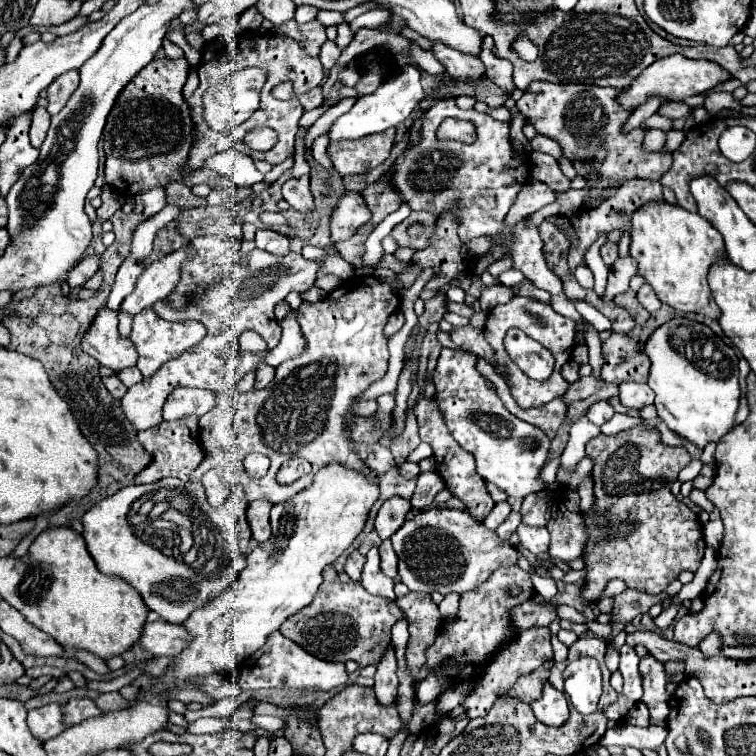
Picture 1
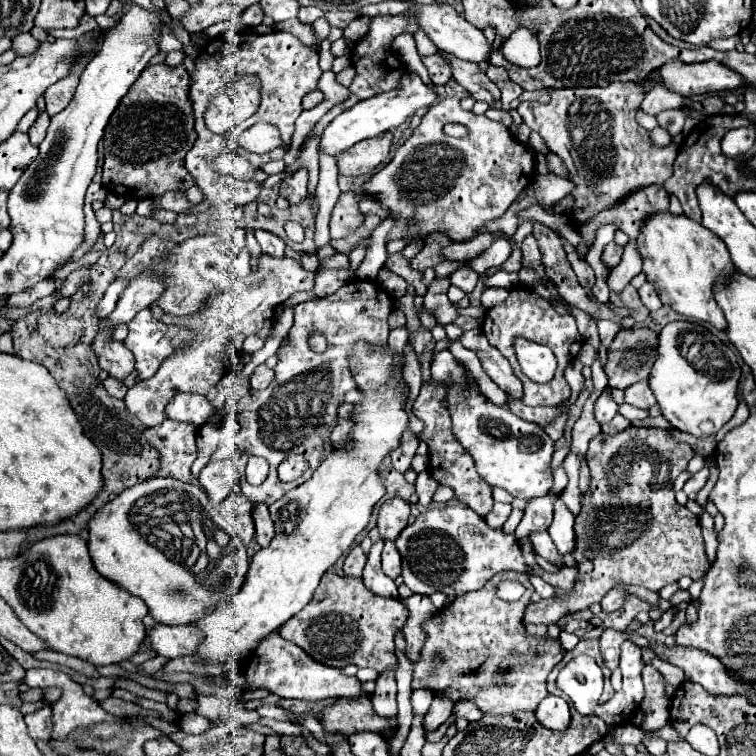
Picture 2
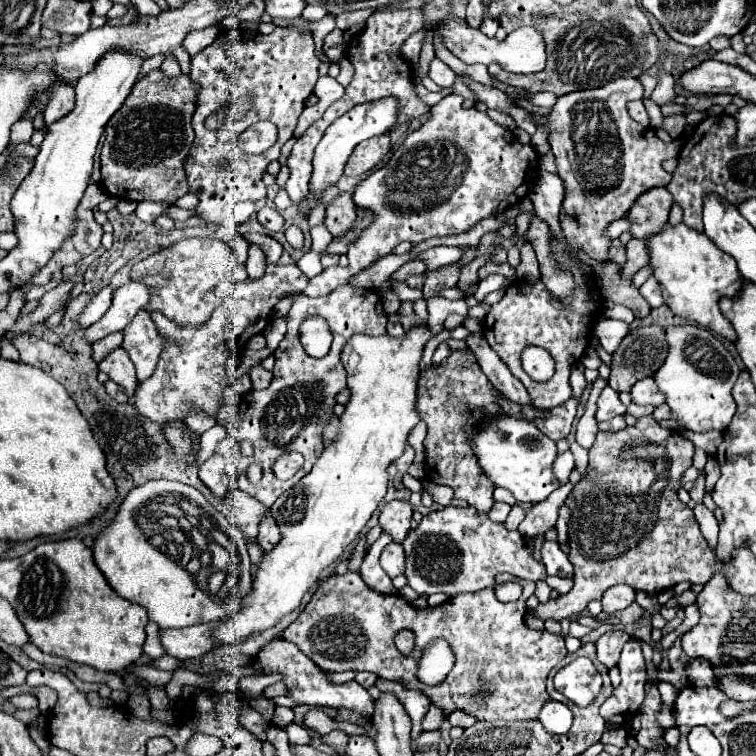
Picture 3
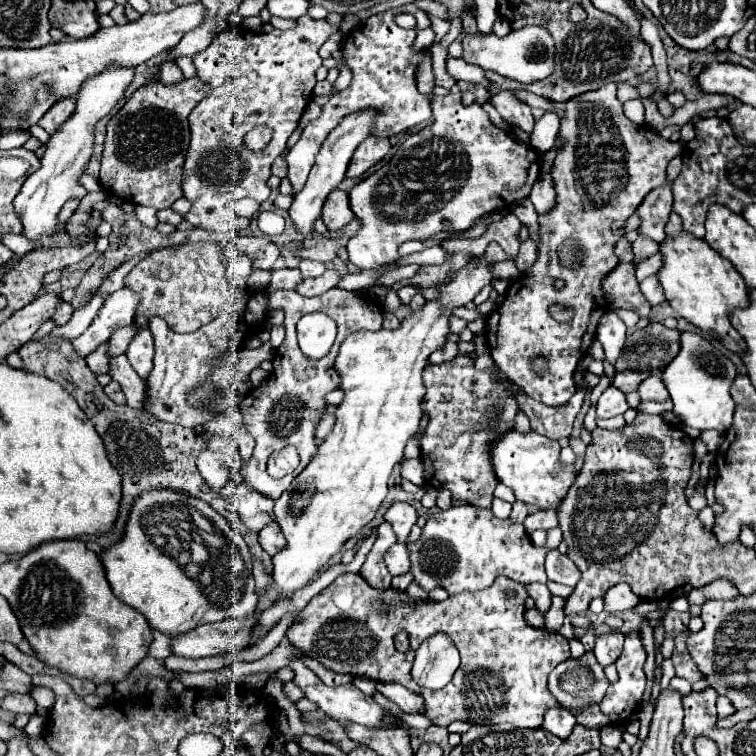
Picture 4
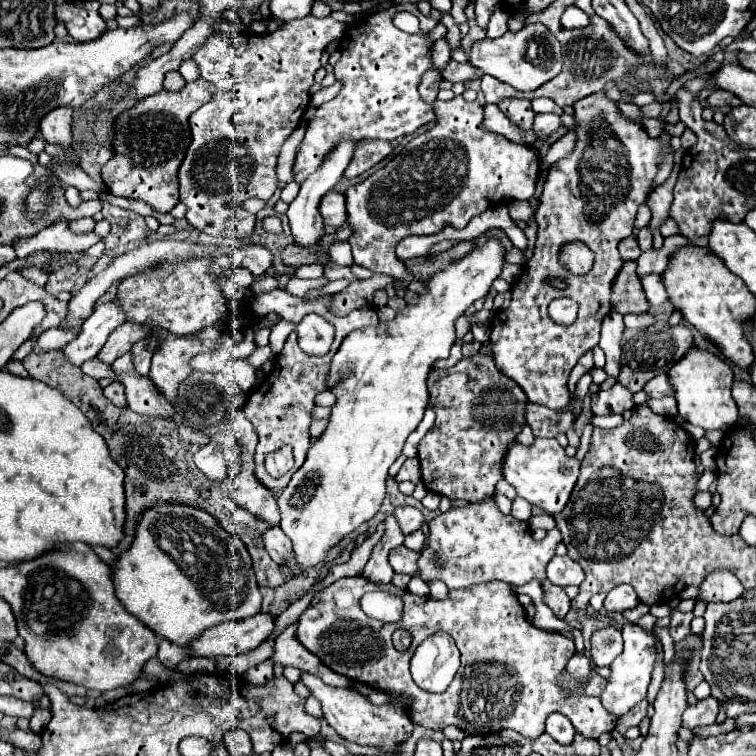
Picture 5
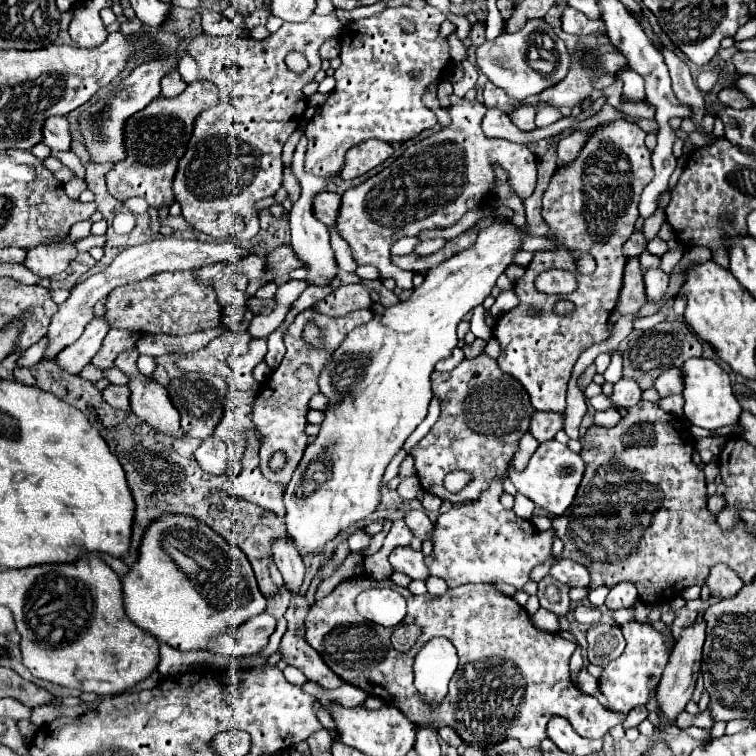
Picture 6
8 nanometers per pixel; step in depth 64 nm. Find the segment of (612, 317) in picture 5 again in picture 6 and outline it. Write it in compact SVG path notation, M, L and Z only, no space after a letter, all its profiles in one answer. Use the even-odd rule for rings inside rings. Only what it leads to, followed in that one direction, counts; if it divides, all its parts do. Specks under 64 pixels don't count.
M618 352L612 354L612 362L610 362L608 370L604 372L604 378L606 378L606 382L610 382L610 384L616 384L616 382L622 378L622 358L620 358Z

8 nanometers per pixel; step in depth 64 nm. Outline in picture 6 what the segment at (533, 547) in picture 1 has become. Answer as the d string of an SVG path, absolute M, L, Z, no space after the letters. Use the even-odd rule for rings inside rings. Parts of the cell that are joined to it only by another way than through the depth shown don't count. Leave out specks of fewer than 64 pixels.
M558 560L550 568L550 576L554 576L558 582L564 582L570 586L590 588L590 572L586 570L586 566L572 562L572 560Z

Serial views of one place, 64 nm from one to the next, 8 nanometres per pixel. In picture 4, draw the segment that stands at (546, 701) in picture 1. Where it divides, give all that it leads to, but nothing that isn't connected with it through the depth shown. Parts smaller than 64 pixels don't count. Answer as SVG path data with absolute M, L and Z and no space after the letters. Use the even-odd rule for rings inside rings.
M550 708L546 714L544 714L544 724L542 728L548 730L550 734L558 736L560 740L566 740L570 734L572 734L572 728L574 728L574 716L572 712L564 710L564 708Z

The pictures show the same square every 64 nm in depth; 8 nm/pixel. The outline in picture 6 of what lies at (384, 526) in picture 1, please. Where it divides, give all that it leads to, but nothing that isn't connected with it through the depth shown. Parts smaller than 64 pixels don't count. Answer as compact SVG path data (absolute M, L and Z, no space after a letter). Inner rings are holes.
M424 510L406 512L406 524L416 534L416 538L420 542L424 542L424 540L432 542L434 540L434 522L430 522L430 518L426 516Z

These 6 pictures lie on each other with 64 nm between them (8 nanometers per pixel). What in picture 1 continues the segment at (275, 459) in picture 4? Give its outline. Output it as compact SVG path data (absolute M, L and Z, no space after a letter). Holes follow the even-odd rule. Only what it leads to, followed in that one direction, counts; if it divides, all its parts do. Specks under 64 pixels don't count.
M292 458L292 460L286 460L280 470L278 470L278 482L280 484L292 484L294 480L298 480L300 476L308 474L310 472L310 464L302 458Z

